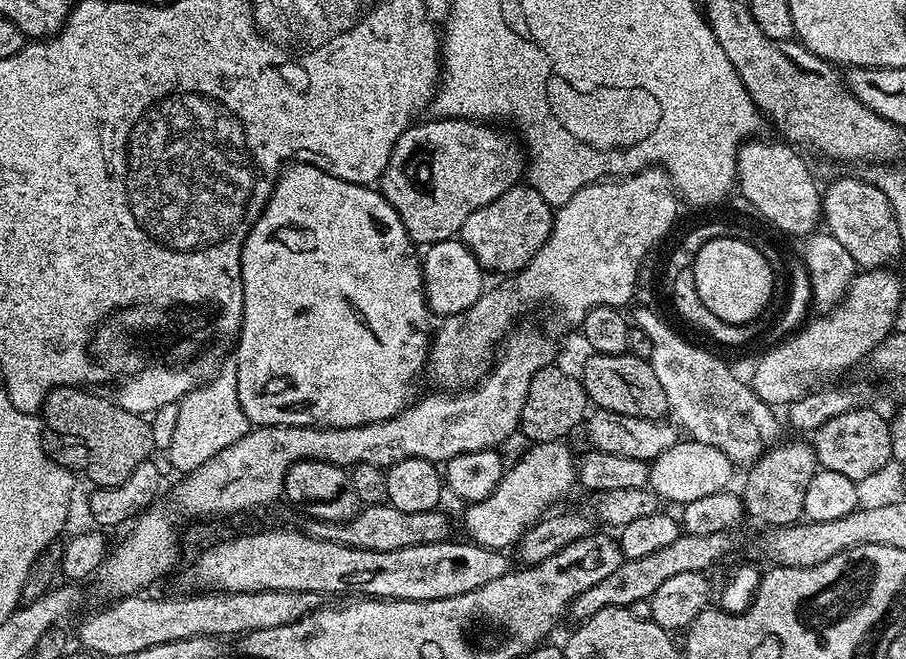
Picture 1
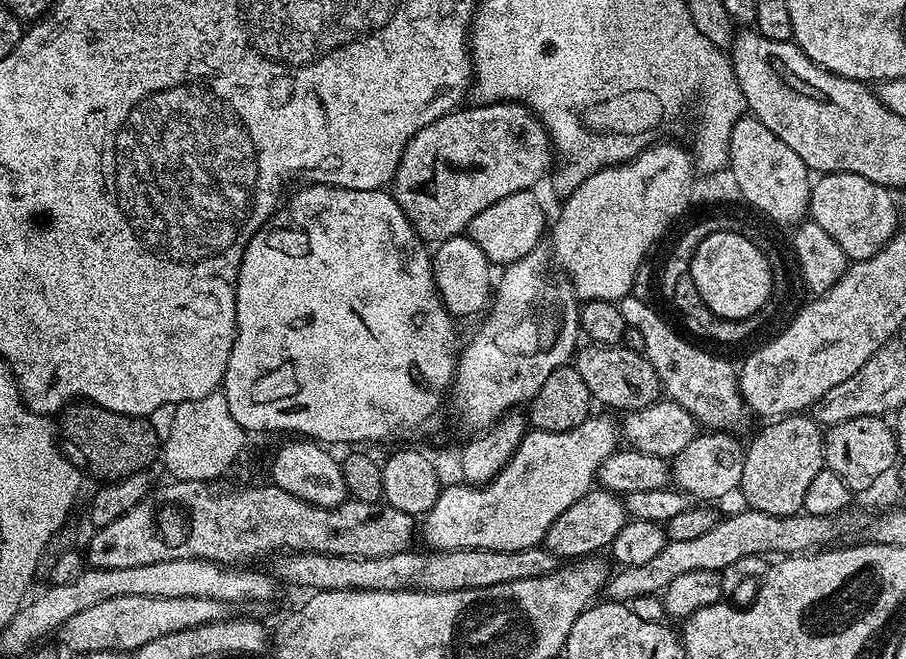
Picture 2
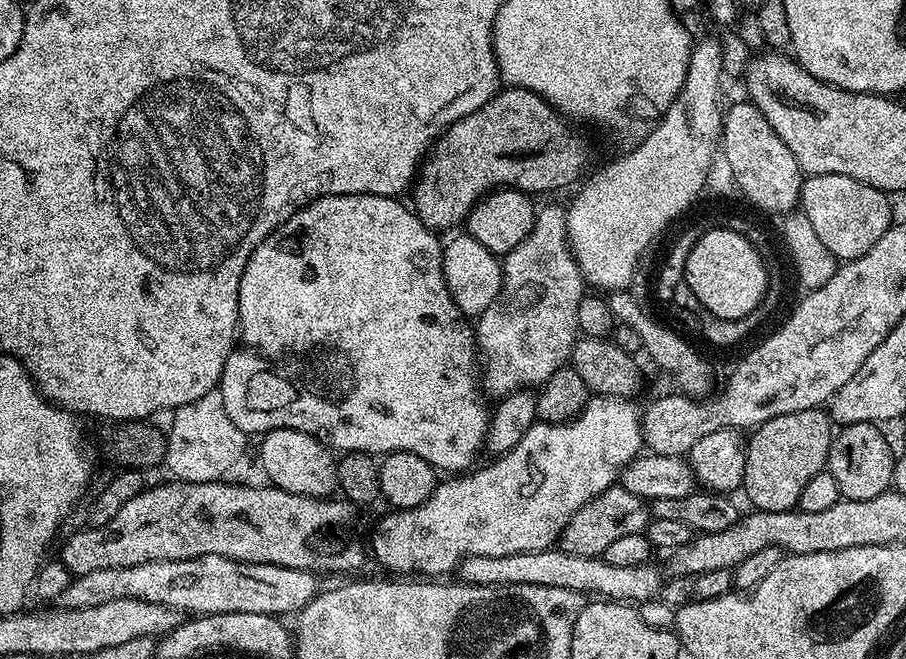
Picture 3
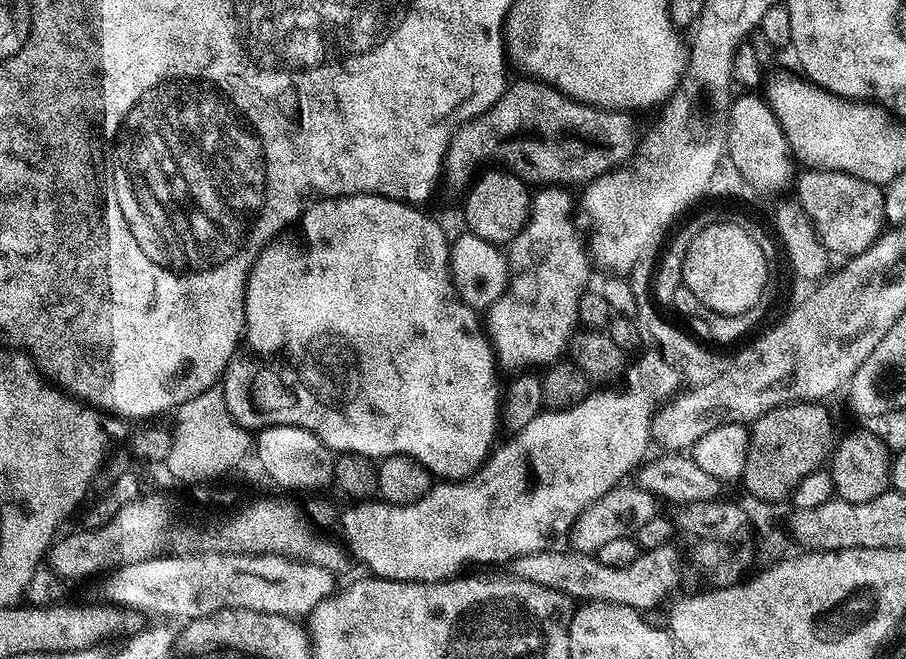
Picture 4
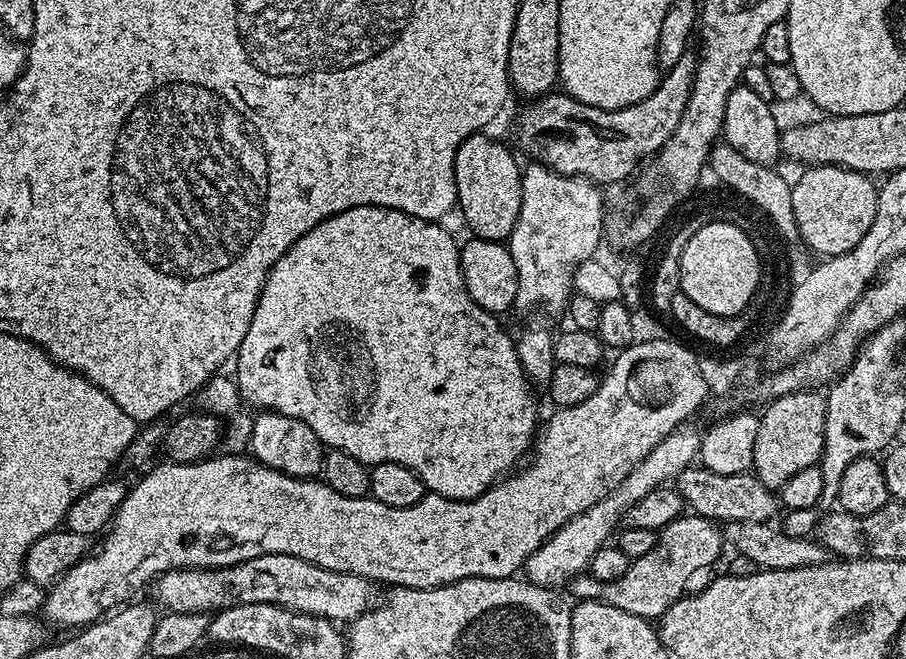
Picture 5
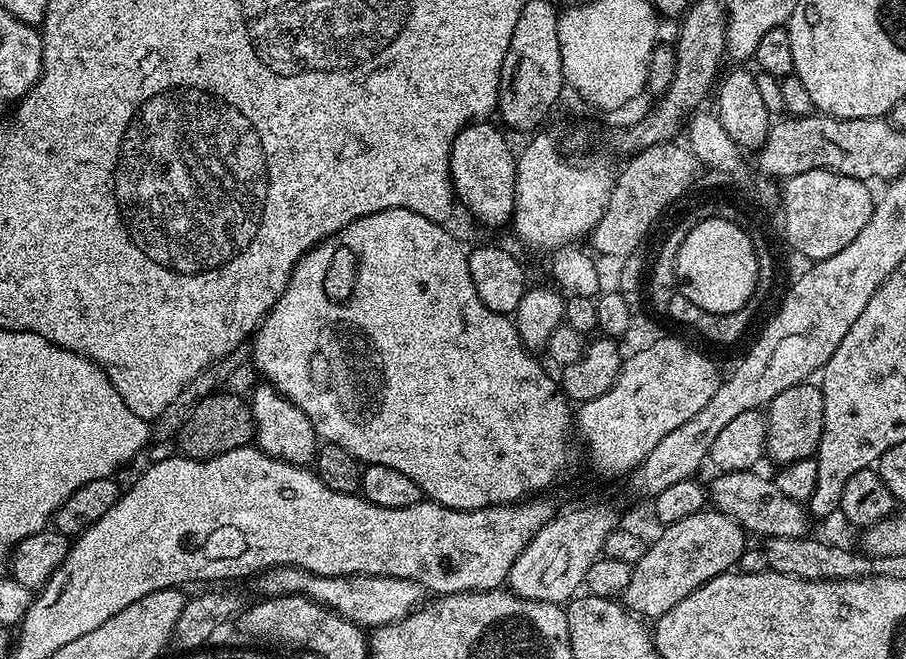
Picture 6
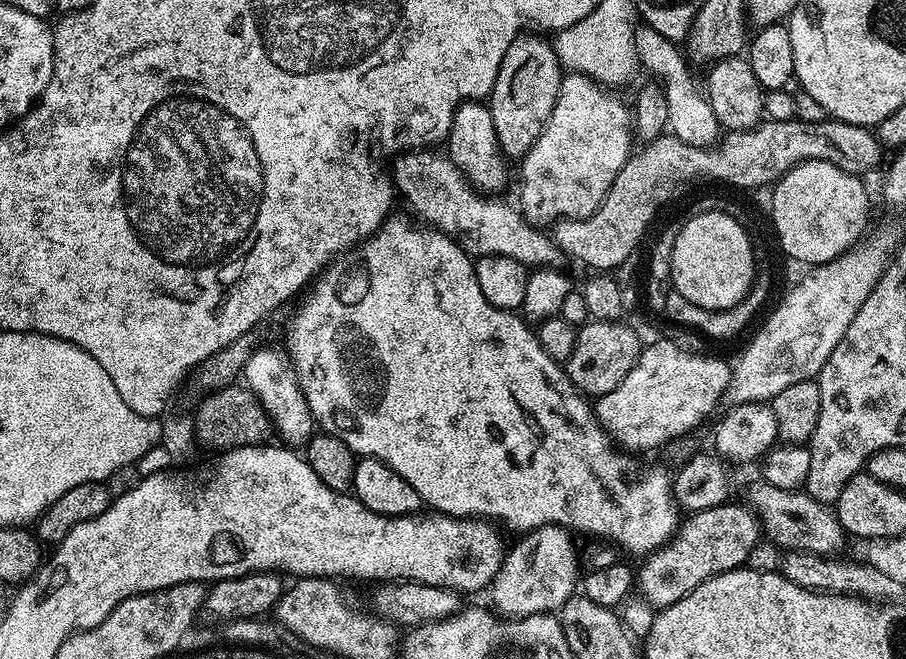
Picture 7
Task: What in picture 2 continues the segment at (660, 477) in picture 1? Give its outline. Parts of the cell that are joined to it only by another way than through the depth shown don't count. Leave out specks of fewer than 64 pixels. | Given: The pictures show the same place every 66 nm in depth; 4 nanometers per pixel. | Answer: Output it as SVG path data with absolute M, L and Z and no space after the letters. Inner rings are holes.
M708 430L696 435L690 442L690 446L682 450L682 454L672 457L671 483L681 492L687 492L689 496L700 502L716 502L712 500L720 500L731 492L735 493L742 482L742 466L746 448L732 436L735 435L728 430Z

